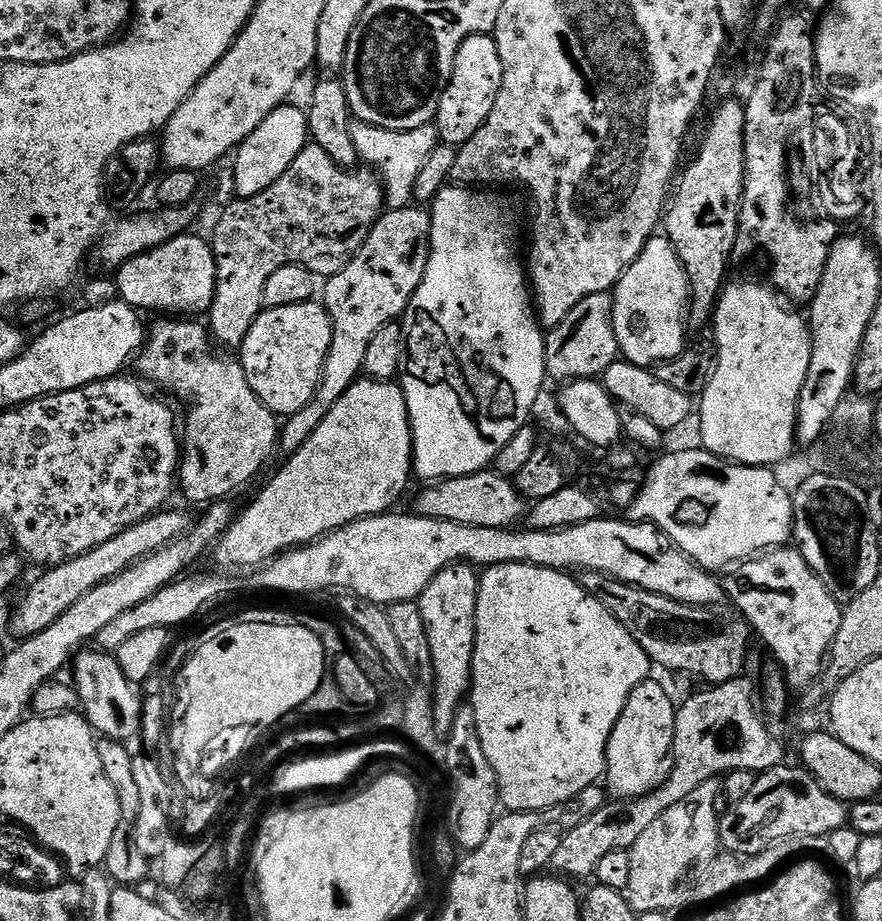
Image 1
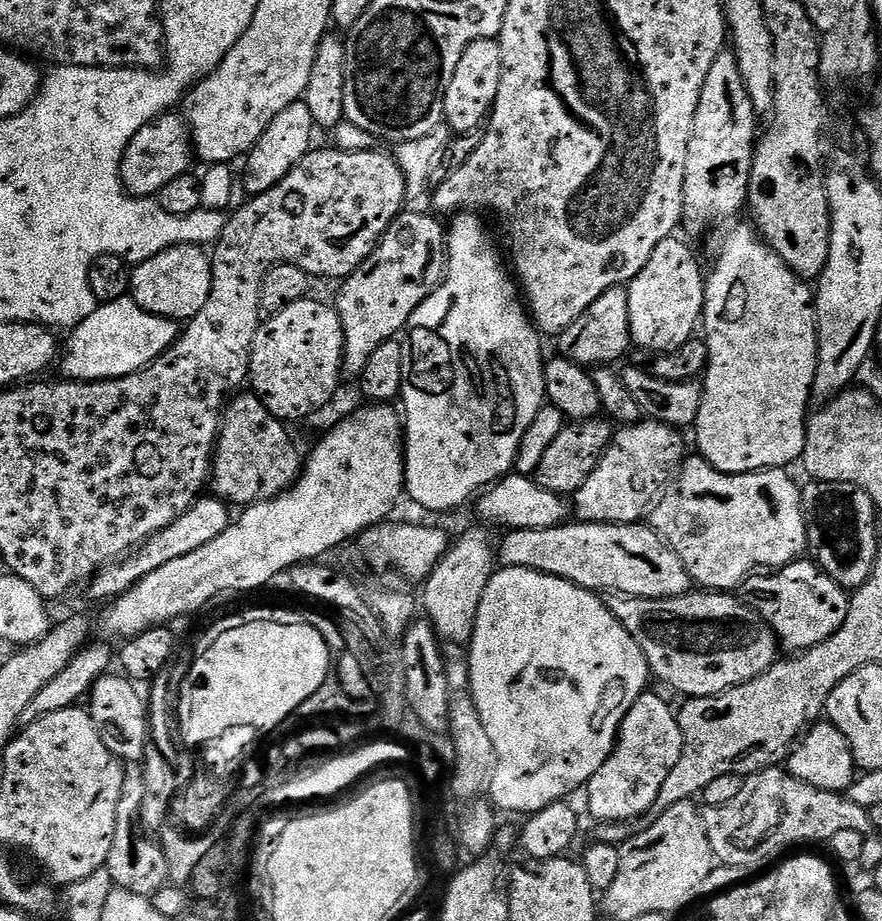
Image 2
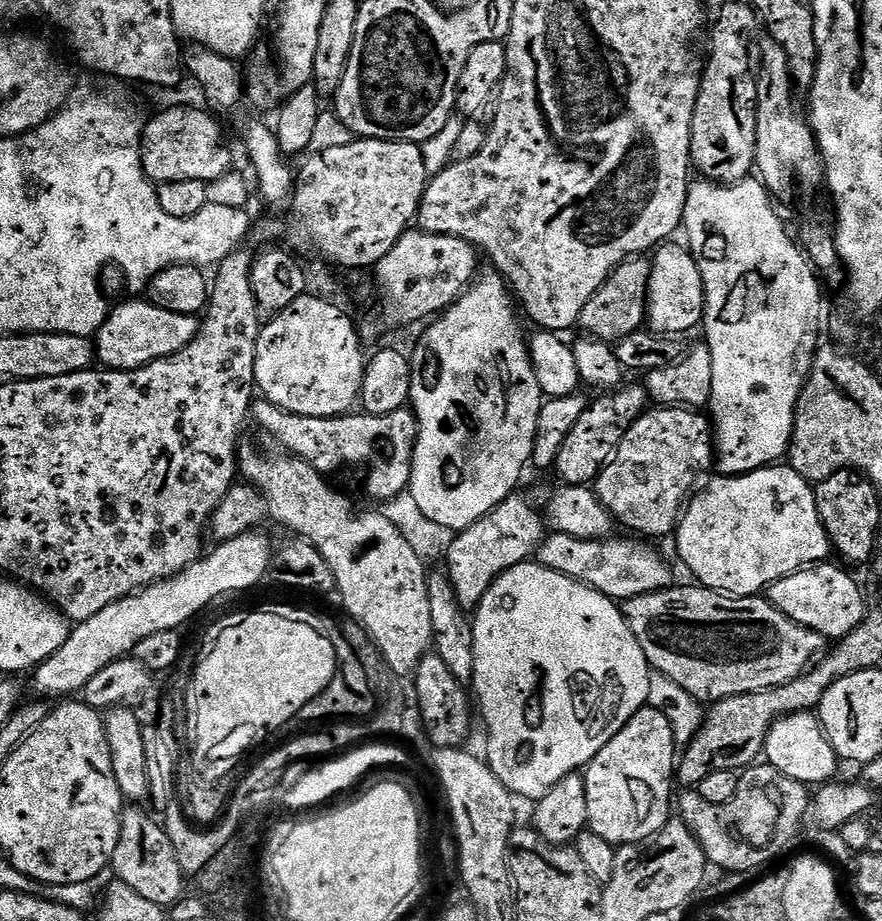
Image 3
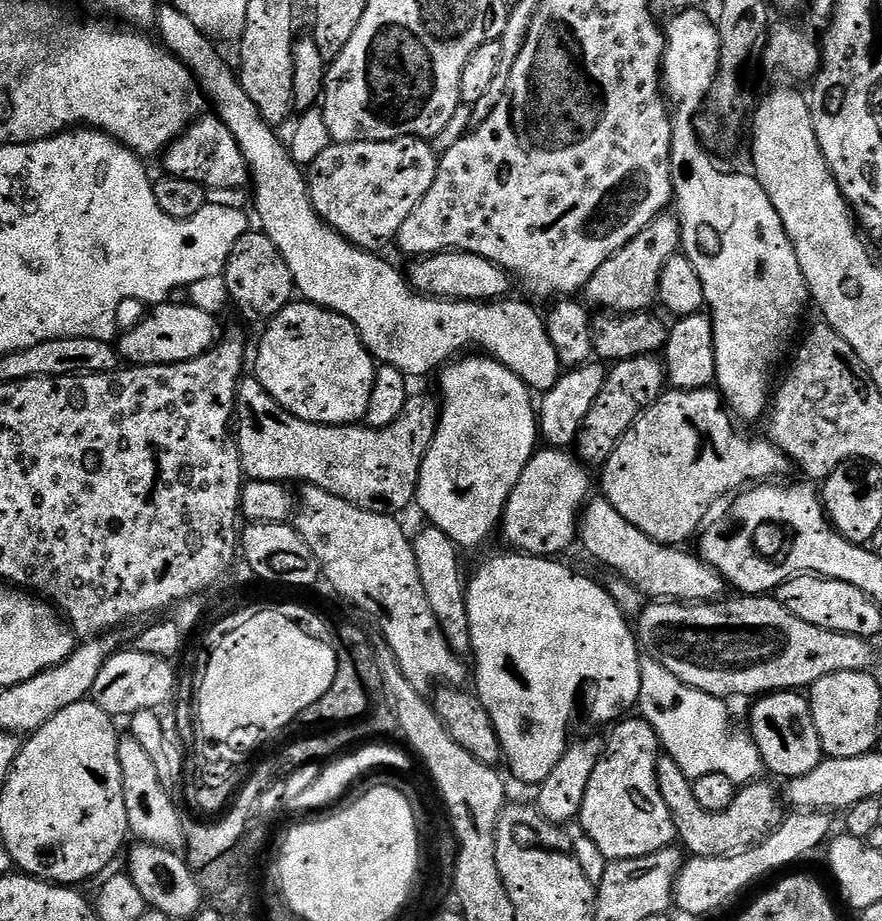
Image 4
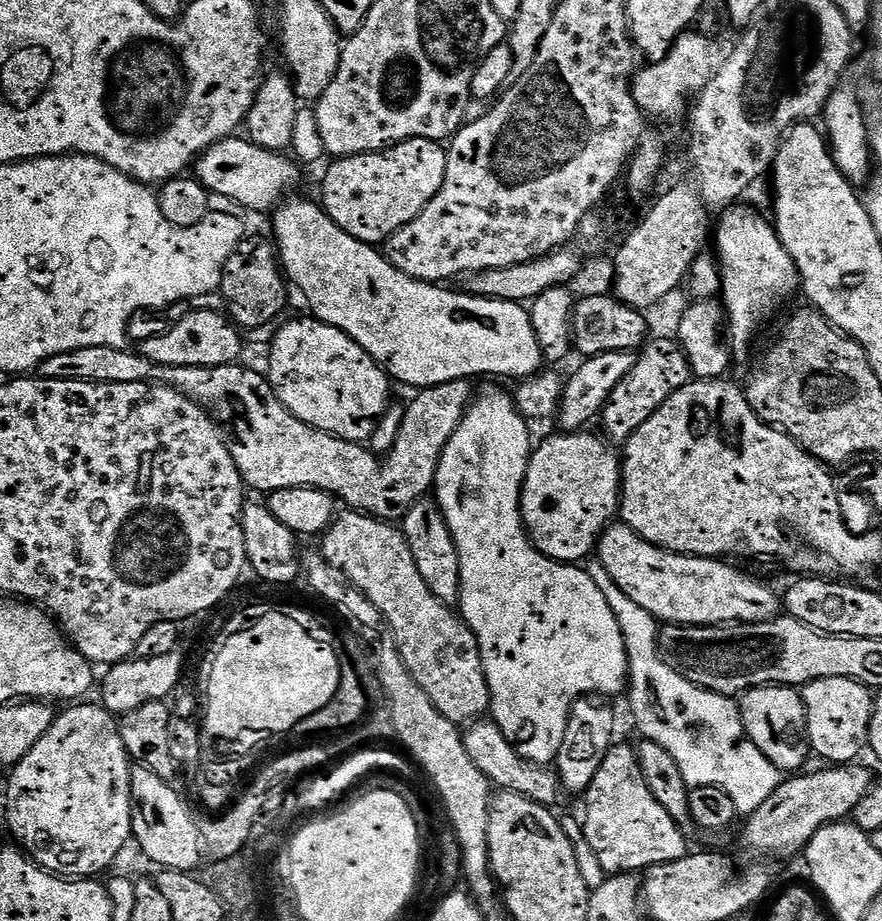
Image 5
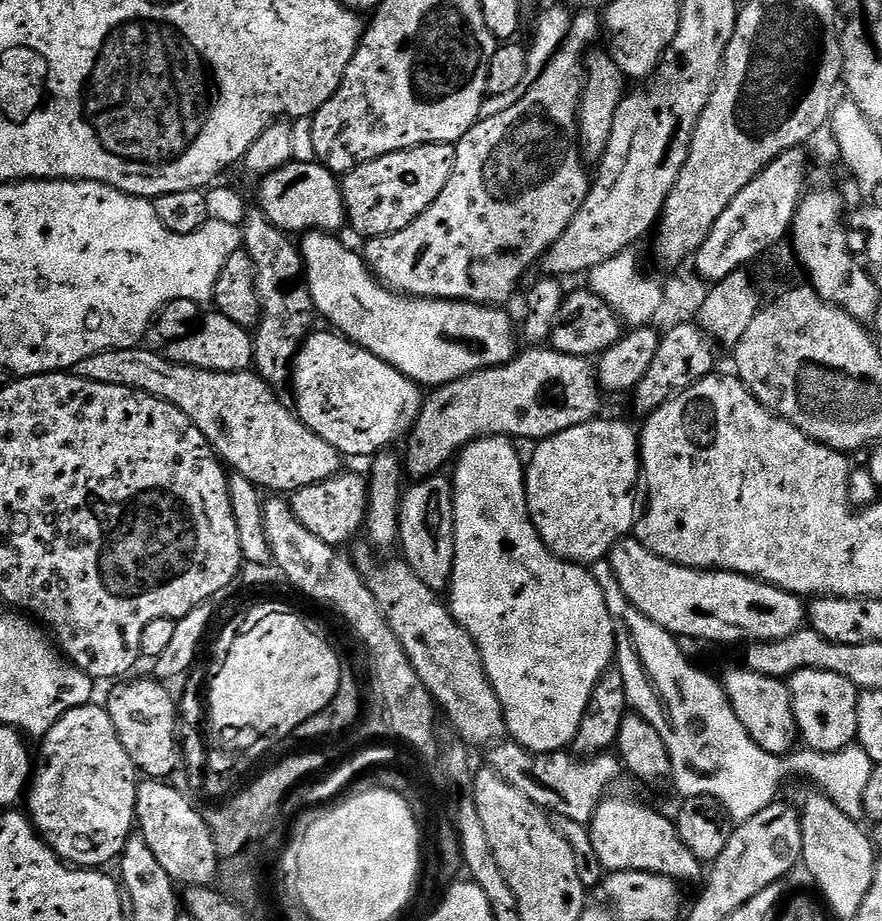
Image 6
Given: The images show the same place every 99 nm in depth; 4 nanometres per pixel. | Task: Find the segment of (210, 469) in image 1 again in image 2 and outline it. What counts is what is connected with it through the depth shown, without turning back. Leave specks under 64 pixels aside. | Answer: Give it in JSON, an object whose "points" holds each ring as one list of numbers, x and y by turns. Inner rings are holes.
{"points":[[244,394,233,395,224,409,210,473,211,491,232,506,261,504,281,496,299,480,302,471,302,452,300,456,291,434,284,429,285,421,270,414,259,396,240,395]]}

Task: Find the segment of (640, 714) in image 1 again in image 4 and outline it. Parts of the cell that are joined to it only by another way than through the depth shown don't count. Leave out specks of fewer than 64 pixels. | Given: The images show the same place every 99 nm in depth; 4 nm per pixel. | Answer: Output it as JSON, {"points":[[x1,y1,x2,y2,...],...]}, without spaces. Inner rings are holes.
{"points":[[624,718,611,729,612,737,607,738,603,756,597,762,594,772,586,786,585,800,582,802,578,823,594,838,594,846,602,850,609,860,629,860,654,854,663,848,673,847,676,840,676,827,670,818,670,810,666,810,666,801,662,798,662,790,658,790,658,774,656,767,662,755,658,734,643,718,628,720]]}

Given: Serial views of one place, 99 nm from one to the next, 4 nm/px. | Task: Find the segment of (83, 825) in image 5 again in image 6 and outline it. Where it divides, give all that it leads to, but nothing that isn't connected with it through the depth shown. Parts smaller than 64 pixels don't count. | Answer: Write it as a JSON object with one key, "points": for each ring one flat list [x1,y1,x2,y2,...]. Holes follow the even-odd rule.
{"points":[[89,702,71,708,52,729,39,741,40,760,35,761,30,783,26,788,26,815,32,827,39,832,56,855,69,866,100,870,115,861,124,853,128,837,133,835,136,824,136,789,138,773,134,762,130,762,130,754,118,742,118,730,114,730,114,722,110,722,107,707]]}

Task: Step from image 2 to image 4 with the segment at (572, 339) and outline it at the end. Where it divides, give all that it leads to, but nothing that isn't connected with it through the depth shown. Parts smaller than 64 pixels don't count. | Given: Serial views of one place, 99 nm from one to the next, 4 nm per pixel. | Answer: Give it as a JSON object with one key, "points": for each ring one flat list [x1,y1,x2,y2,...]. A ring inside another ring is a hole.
{"points":[[661,214,656,217,642,234,638,234,622,250,618,250,598,270,594,270,594,278,583,290,585,301,596,310,603,310,608,314,629,314,632,312,647,312,657,303,660,294,660,279,664,267,670,258,681,251,680,221,675,215]]}

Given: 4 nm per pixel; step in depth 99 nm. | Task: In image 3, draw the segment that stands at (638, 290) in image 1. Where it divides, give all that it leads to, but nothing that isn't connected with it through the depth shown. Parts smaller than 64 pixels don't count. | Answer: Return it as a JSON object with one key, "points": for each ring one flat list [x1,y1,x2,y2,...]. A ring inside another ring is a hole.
{"points":[[665,242,651,257,652,273,648,283,648,315,646,324,661,336,679,337,680,332,699,329,704,319,704,287,702,274,683,243]]}

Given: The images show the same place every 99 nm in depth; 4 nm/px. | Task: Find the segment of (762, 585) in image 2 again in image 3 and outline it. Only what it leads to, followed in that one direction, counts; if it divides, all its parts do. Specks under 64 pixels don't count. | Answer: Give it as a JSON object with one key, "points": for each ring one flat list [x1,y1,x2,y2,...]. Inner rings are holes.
{"points":[[832,562,813,564,800,572,790,574,766,589,766,598,779,612,795,624,806,626,820,636,835,642,847,632,853,632,866,615,864,596,856,580,848,572,835,568]]}

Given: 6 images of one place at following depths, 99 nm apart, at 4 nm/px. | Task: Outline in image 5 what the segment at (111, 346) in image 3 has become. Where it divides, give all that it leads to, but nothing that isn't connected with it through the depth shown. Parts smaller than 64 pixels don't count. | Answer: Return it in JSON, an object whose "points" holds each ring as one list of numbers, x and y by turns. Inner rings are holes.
{"points":[[190,310,182,322,178,322,166,334,152,336,139,345,140,355,150,362,167,368,190,366,191,368,217,368,237,363,241,359,242,332,227,315,219,312,197,312]]}

